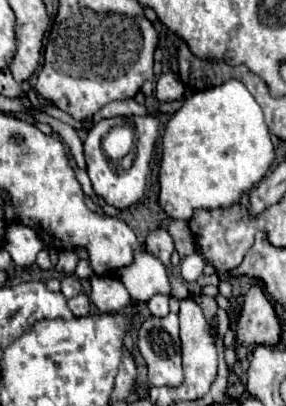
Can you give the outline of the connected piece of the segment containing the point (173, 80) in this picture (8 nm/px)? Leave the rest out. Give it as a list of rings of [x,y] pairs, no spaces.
[[[162,73],[156,81],[155,97],[158,98],[160,102],[168,102],[168,100],[180,98],[185,90],[186,87],[180,82],[177,73]]]

